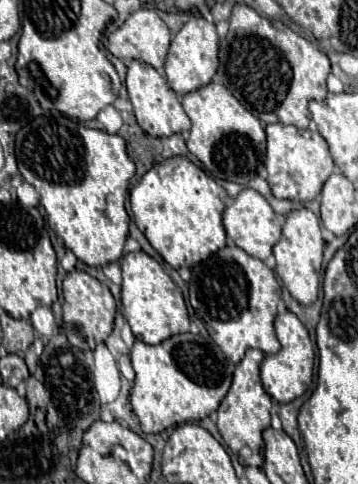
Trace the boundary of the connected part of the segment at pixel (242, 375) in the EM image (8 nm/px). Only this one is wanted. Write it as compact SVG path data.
M249 349L245 359L235 367L233 373L233 385L229 389L229 393L225 395L225 399L221 401L219 409L217 409L217 427L219 433L223 437L223 441L227 443L227 447L237 455L239 449L243 445L247 445L253 455L249 459L241 459L243 467L263 467L265 461L265 441L263 441L263 431L271 425L271 397L265 393L263 385L261 385L261 377L259 377L259 365L263 361L263 353L259 349Z

